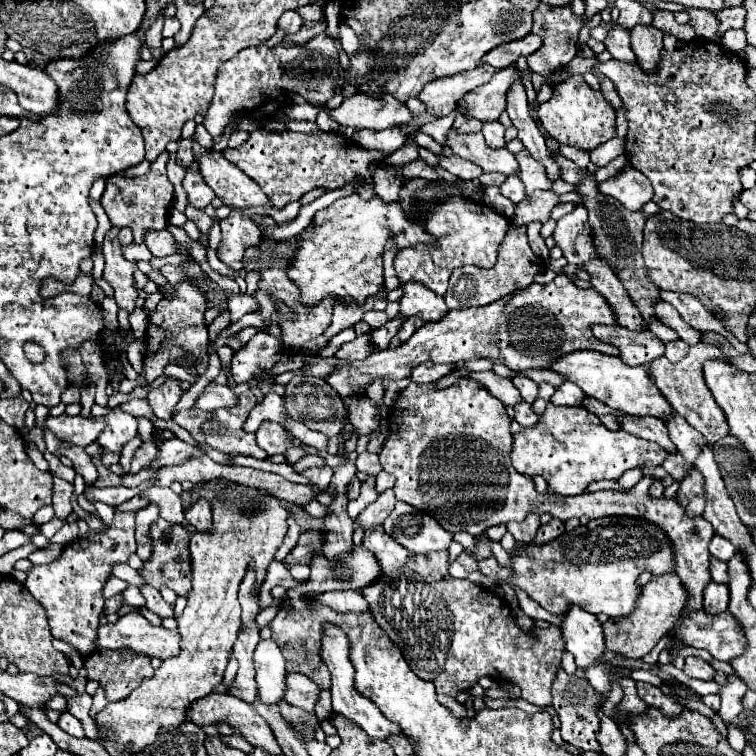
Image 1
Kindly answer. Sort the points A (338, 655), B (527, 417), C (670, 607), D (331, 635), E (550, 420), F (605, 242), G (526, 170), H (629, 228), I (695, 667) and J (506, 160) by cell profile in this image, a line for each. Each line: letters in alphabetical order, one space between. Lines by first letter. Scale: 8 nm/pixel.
A D
B
C
E
F H
G
I
J

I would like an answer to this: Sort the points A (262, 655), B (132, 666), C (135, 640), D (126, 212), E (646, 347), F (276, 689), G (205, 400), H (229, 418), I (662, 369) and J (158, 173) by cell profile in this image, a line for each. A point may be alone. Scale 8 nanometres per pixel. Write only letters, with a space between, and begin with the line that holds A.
A F
B
C
D J
E
G
H
I

